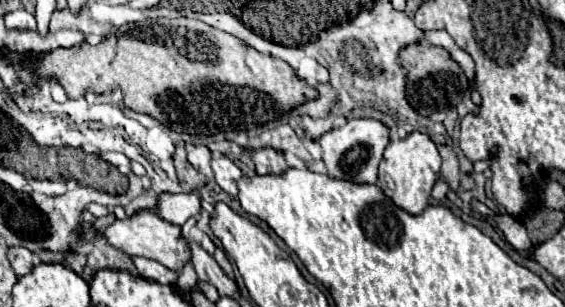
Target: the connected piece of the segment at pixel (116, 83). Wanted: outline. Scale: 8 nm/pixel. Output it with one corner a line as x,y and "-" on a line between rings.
186,17
168,21
164,27
154,21
122,25
116,35
96,47
56,49
40,57
38,75
56,77
70,99
78,99
86,91
110,93
120,89
124,107
146,113
186,135
254,129
280,119
310,99
318,99
318,91
296,77
282,59
258,53
238,37

